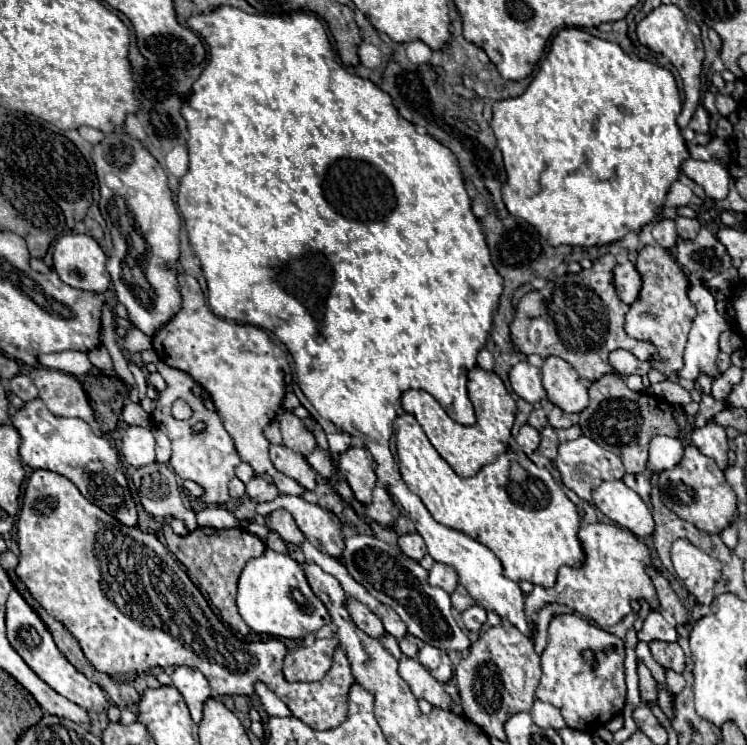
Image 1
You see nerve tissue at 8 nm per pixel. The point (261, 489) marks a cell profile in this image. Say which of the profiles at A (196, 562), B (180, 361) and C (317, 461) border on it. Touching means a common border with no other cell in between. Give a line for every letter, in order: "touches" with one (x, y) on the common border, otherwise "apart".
A: apart
B: touches (276, 487)
C: apart

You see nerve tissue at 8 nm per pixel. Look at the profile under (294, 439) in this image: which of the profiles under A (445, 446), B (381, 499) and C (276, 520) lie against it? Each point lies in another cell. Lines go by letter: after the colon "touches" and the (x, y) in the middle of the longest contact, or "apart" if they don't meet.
A: apart
B: apart
C: apart

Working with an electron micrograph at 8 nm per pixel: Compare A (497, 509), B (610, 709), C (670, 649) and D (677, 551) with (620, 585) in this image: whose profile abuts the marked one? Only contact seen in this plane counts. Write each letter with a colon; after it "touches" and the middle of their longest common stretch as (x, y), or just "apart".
A: touches (566, 565)
B: touches (590, 621)
C: apart
D: apart

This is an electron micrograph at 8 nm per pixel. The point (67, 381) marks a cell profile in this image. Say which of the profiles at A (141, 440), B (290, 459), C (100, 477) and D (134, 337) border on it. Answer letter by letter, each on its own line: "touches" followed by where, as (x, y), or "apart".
A: apart
B: apart
C: touches (62, 416)
D: apart

